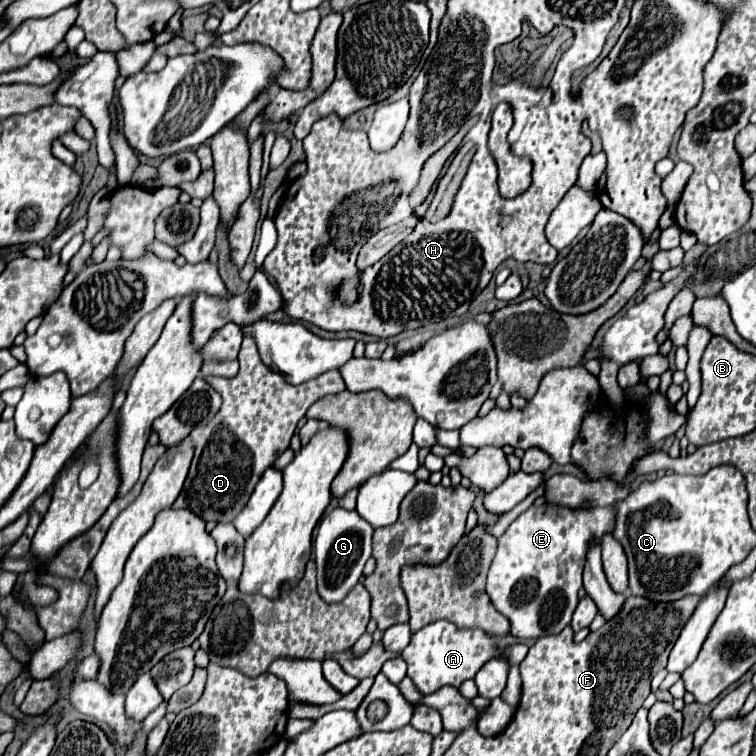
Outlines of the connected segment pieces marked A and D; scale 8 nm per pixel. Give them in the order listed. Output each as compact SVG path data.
M435 621L417 631L411 637L411 643L401 653L407 663L407 677L413 681L415 689L421 695L431 695L437 689L451 685L459 687L463 681L473 679L477 669L487 661L503 657L505 651L495 645L495 641L481 629L459 629L449 621Z
M245 335L239 351L239 373L231 379L203 377L223 399L219 411L205 427L193 429L195 457L175 509L189 509L205 521L231 523L253 493L261 473L273 465L293 437L299 419L317 397L341 393L345 383L337 371L327 371L307 383L289 385L279 373L267 369L259 357L253 335Z

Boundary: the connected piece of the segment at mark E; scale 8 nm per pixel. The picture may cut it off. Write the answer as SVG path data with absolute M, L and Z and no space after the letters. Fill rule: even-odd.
M545 503L541 507L531 505L509 525L489 567L487 593L495 609L509 619L511 635L541 639L561 633L571 623L579 603L585 555L591 541L601 543L605 533L613 533L615 513L615 507L569 509Z

